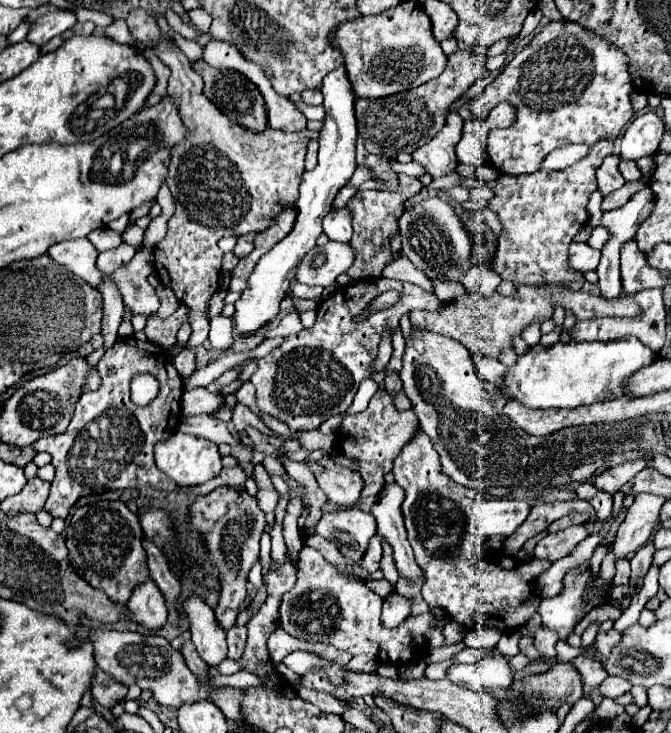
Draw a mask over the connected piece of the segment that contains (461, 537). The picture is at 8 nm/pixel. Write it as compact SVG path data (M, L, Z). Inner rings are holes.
M420 428L394 460L392 472L396 482L406 490L406 500L402 504L404 526L416 562L426 574L422 596L428 606L442 608L450 620L466 630L496 628L500 632L514 632L524 626L538 610L538 578L550 568L550 562L538 558L528 562L516 562L514 558L482 558L482 548L466 536L470 518L458 504L464 500L482 500L482 496L460 488L452 478L442 474L440 456Z

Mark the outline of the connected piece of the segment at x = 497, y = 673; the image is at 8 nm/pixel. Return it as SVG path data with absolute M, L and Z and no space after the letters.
M506 656L482 658L474 664L454 664L448 670L448 680L470 690L486 690L492 686L510 686L514 670Z

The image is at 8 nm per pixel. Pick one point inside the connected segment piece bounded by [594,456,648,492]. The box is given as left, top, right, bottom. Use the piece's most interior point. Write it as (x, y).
(611, 479)

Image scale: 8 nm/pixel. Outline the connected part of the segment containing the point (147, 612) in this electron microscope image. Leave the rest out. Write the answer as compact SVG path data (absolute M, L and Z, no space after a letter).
M146 582L138 586L128 602L128 620L148 628L158 630L166 624L166 602L162 592L154 586L154 582Z

